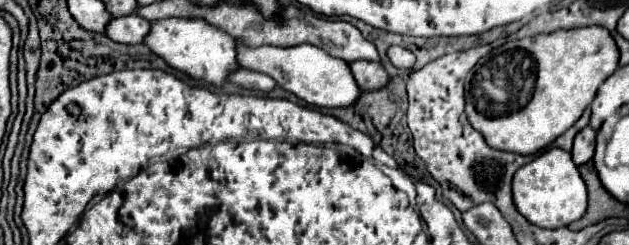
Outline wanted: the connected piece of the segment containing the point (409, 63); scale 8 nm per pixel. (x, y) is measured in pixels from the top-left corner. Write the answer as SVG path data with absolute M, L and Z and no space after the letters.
M391 47L387 51L387 55L397 69L413 69L413 65L415 65L415 55L411 55L411 51L407 51L403 47Z

